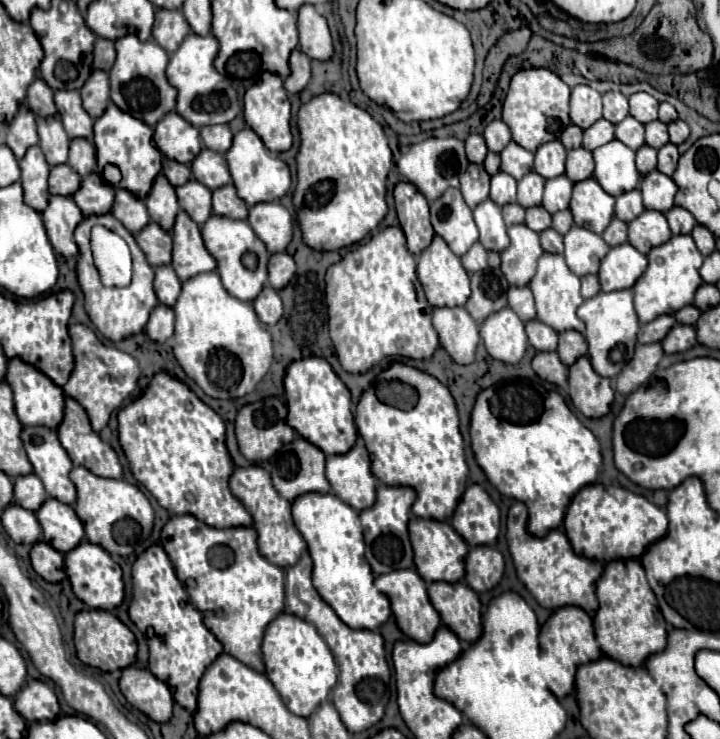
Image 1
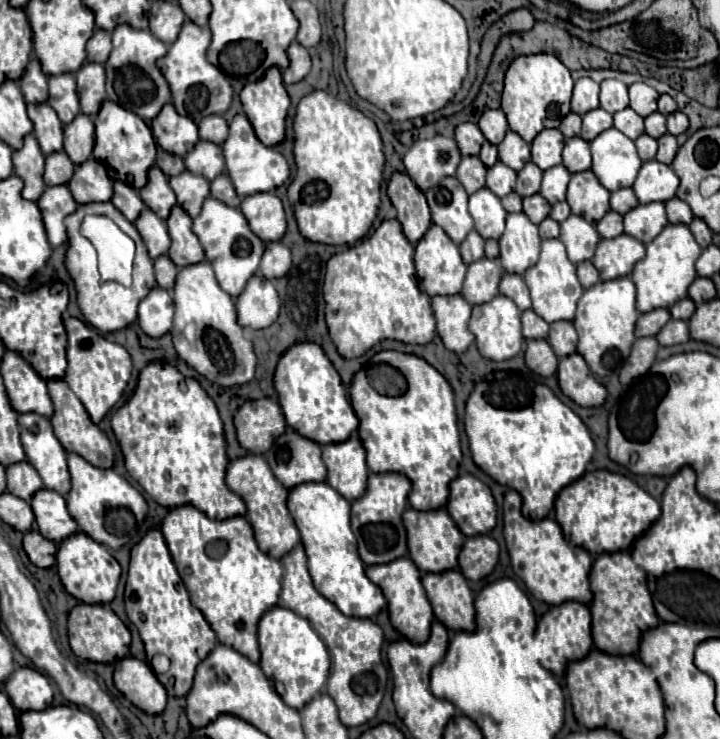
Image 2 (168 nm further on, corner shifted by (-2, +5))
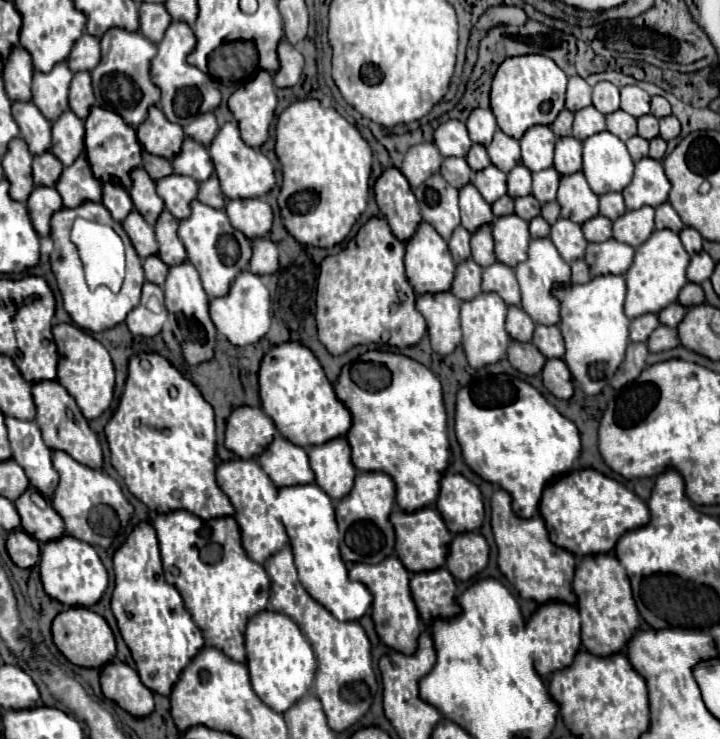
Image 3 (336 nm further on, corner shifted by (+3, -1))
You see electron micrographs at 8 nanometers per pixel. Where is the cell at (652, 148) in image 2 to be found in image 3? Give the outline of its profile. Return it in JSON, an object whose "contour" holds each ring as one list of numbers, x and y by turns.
{"contour":[[632,136,630,140,626,140,626,146,628,146,628,152,630,152,634,162,648,156,648,142,644,138,640,138,640,136]]}

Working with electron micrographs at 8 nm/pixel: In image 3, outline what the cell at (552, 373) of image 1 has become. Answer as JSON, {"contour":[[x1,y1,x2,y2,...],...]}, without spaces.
{"contour":[[516,340,508,348,508,360,518,372,526,376,540,374,546,364,546,358,542,356,542,352,538,352,538,348,534,348,534,344,522,344]]}

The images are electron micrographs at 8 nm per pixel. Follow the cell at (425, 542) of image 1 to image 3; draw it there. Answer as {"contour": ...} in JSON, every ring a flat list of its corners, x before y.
{"contour":[[422,508,414,514,406,514,404,510,394,510,390,514,390,522,396,530,396,554,408,572,414,572,414,574,428,572,428,570,442,568,446,564,446,552,450,550,452,534,446,528,436,508]]}

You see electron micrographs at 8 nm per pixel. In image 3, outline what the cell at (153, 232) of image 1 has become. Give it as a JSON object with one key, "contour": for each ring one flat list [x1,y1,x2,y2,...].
{"contour":[[132,210,128,214,128,218,122,222,122,228,126,230,128,238,132,240,132,246,136,248,142,260,158,254,158,240,154,236,154,228,142,218,138,210]]}

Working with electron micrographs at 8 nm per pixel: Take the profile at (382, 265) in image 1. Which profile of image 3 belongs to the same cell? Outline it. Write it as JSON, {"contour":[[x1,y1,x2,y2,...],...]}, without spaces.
{"contour":[[372,218,358,230,356,238,352,238,342,252,324,258,316,288,316,324,318,340,328,348,330,354,340,356,358,344,376,342,386,342,402,350,418,344,426,334,426,320,416,310,416,294,404,274,404,254,404,244,394,236,386,220]]}

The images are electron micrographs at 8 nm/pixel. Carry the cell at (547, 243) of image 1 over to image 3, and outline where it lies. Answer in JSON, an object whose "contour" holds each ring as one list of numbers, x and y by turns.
{"contour":[[536,216,534,220,530,220,530,234,532,234,532,238,548,238,550,224,546,224,546,220,542,220,542,216]]}

